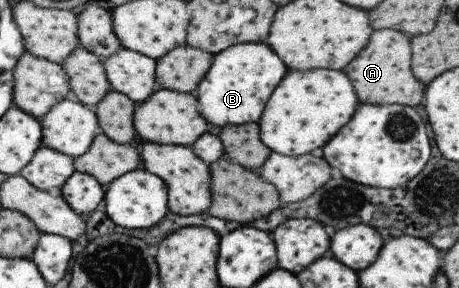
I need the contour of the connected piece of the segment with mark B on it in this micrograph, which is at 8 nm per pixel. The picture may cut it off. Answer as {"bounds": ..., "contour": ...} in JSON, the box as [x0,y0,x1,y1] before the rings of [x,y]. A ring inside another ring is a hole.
{"bounds":[196,43,287,127],"contour":[[[243,43],[215,55],[207,76],[196,88],[200,113],[216,127],[259,123],[276,84],[287,72],[283,60],[267,43]]]}

